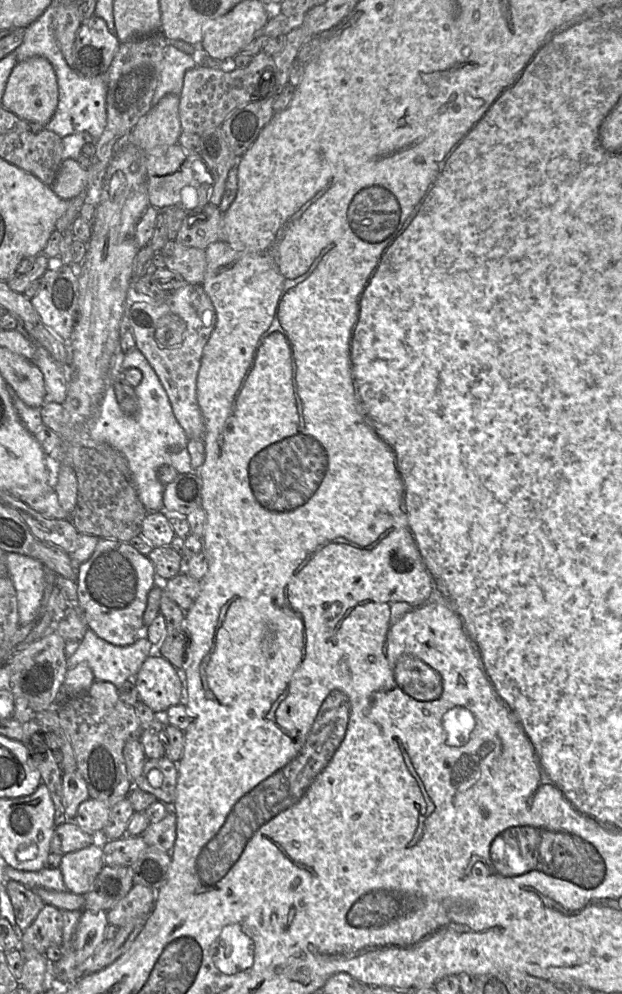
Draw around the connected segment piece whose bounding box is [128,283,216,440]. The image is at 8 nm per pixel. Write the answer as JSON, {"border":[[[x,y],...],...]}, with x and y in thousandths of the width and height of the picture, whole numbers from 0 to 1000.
{"border":[[[302,285],[277,292],[257,307],[235,303],[206,305],[206,326],[219,350],[257,381],[301,441],[326,443],[330,428],[317,403],[315,384],[328,349],[347,327],[347,313],[325,286]]]}

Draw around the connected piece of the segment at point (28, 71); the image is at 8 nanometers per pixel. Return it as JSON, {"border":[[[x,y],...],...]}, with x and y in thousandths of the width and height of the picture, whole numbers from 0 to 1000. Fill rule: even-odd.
{"border":[[[69,57],[29,62],[21,68],[3,99],[3,107],[45,124],[74,125],[93,104],[93,86],[82,63]]]}

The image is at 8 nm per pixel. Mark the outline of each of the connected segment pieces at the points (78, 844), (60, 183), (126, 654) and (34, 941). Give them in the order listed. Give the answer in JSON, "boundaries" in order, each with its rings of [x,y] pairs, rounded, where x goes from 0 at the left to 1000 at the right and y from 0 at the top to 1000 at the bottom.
{"boundaries":[[[[117,826],[88,832],[82,846],[80,857],[98,861],[133,854],[156,847],[161,840],[146,840],[133,836]]],[[[119,160],[101,161],[82,187],[101,201],[113,201],[141,189],[141,172]]],[[[140,632],[125,652],[119,658],[108,662],[106,669],[109,673],[130,666],[140,666],[154,685],[177,686],[191,692],[203,684],[217,681],[228,667],[240,660],[243,653],[244,648],[233,640],[233,633],[230,639],[214,648],[188,650],[162,643],[150,634]]],[[[72,909],[51,930],[37,937],[31,954],[53,954],[71,960],[74,956],[100,949],[101,927],[98,916],[85,910]]]]}

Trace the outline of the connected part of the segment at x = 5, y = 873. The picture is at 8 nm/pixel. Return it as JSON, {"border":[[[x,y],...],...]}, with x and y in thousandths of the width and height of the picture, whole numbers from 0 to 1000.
{"border":[[[10,870],[2,876],[2,882],[24,885],[50,895],[56,893],[74,893],[88,896],[109,896],[95,873],[34,876]]]}

